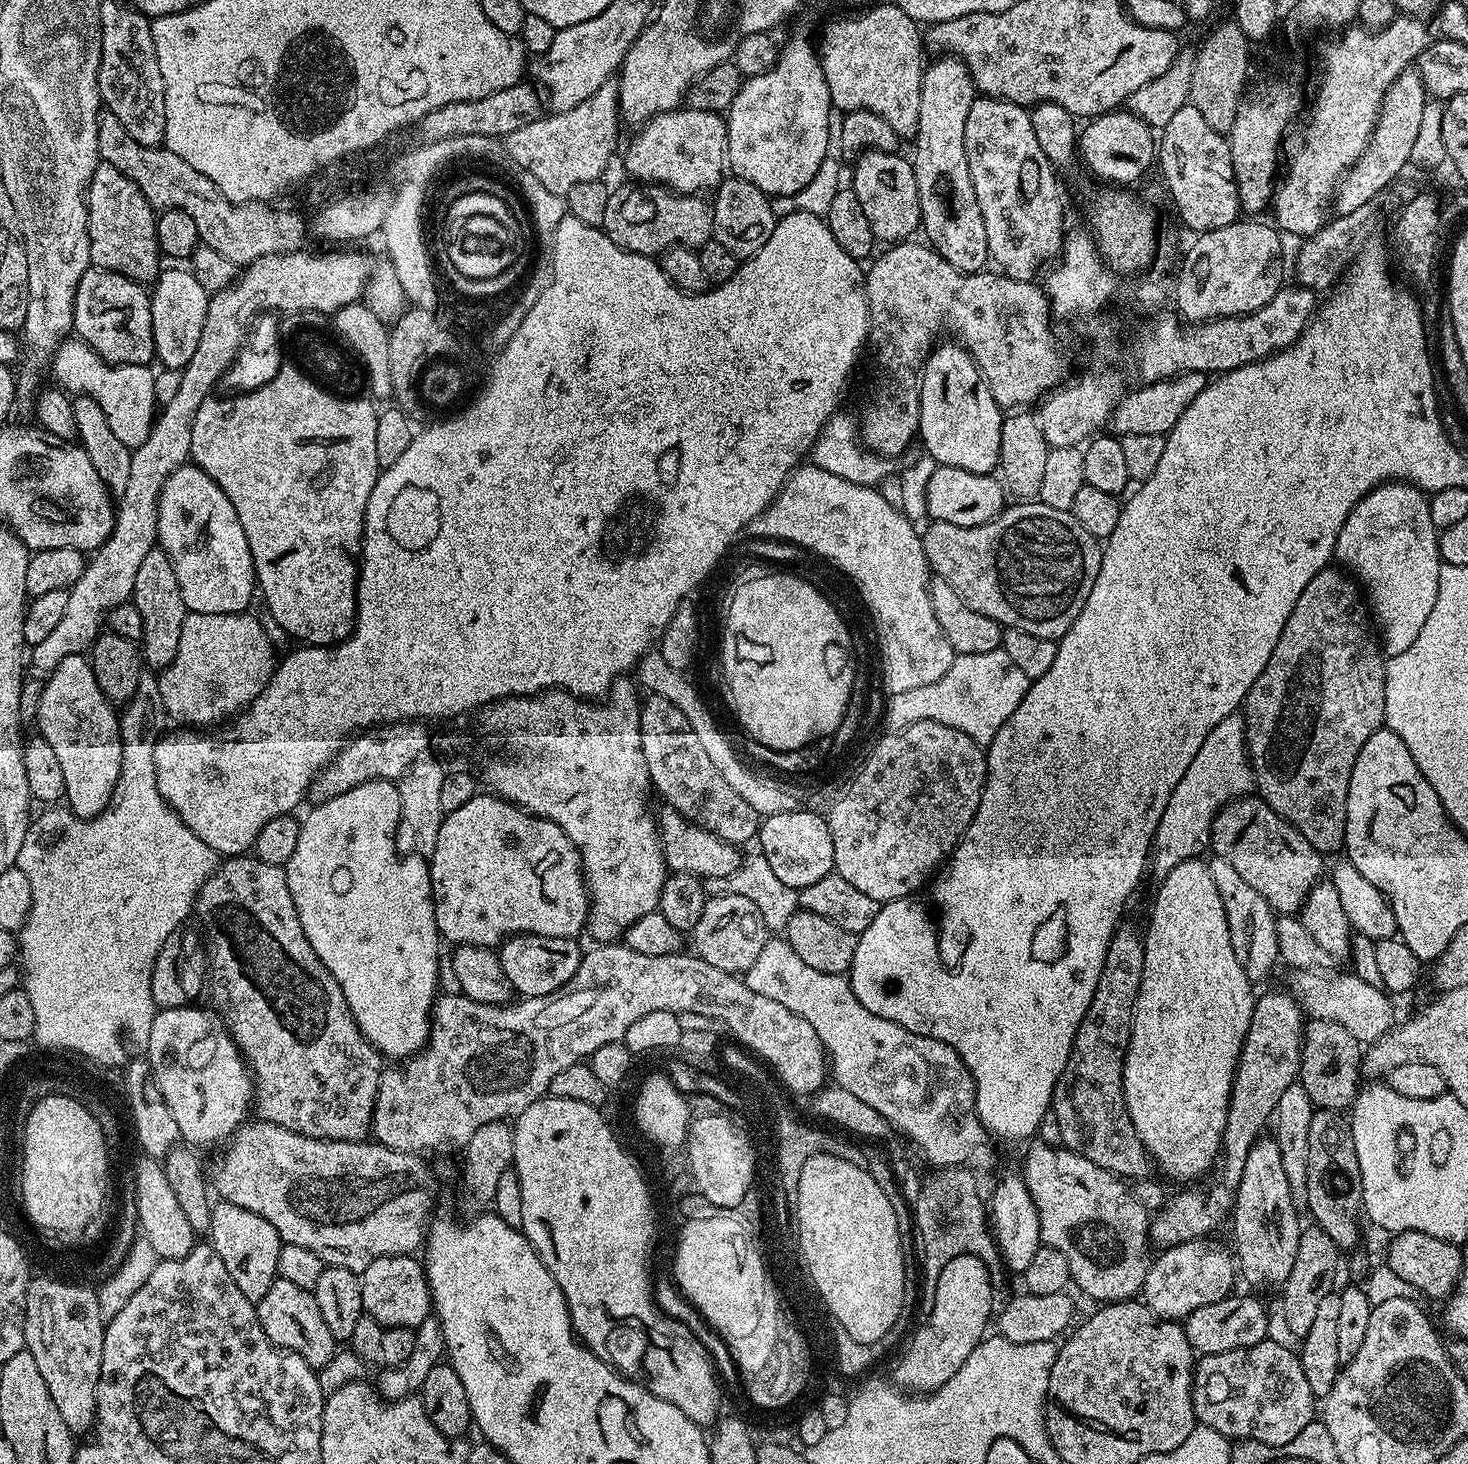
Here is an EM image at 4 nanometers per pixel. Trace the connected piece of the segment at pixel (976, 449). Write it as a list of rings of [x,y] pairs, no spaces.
[[[944,343],[928,353],[920,373],[919,443],[924,443],[923,451],[934,457],[937,465],[958,466],[958,470],[970,470],[970,474],[995,473],[1000,463],[1005,413],[994,402],[984,375],[963,344]]]

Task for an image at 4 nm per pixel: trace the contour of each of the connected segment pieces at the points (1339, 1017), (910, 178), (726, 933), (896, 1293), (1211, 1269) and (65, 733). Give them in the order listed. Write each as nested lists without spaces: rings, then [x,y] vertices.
[[[1320,970],[1315,972],[1293,971],[1290,991],[1296,997],[1297,1004],[1311,1019],[1338,1022],[1338,1026],[1346,1026],[1346,1030],[1350,1030],[1350,1034],[1354,1034],[1354,1038],[1361,1042],[1371,1042],[1382,1038],[1394,1026],[1392,1004],[1388,1001],[1391,1000],[1389,993],[1385,992],[1383,988],[1375,988],[1368,985],[1367,982],[1362,982],[1362,978],[1353,976],[1347,971],[1344,972],[1338,973],[1337,976],[1328,976],[1332,974],[1325,974]]]
[[[862,152],[855,157],[852,168],[850,187],[858,194],[858,202],[870,222],[870,230],[874,230],[877,241],[891,246],[915,237],[921,231],[920,199],[918,198],[918,182],[914,178],[911,159],[900,152]]]
[[[727,890],[721,893],[721,896],[709,895],[706,906],[702,906],[702,918],[698,918],[698,926],[692,928],[690,939],[696,947],[693,948],[695,955],[701,960],[718,966],[718,970],[729,972],[731,976],[740,976],[754,966],[758,954],[762,954],[762,946],[766,946],[770,938],[770,931],[754,902],[742,894]]]
[[[828,1153],[806,1158],[798,1178],[794,1232],[828,1312],[862,1344],[885,1339],[904,1308],[904,1247],[890,1198],[866,1170]]]
[[[1212,1238],[1191,1240],[1173,1248],[1165,1248],[1160,1257],[1148,1266],[1146,1282],[1142,1289],[1143,1303],[1162,1320],[1183,1321],[1198,1306],[1206,1306],[1226,1298],[1233,1291],[1232,1283],[1238,1280],[1234,1256]]]
[[[83,655],[62,658],[45,680],[48,681],[38,697],[35,717],[40,723],[38,732],[50,742],[62,766],[62,774],[66,777],[67,807],[81,820],[91,820],[108,807],[122,770],[118,712],[102,694],[91,663]]]

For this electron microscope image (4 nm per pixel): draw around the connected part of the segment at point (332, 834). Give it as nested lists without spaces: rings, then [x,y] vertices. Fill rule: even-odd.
[[[371,780],[354,790],[346,790],[346,794],[338,794],[338,798],[330,798],[326,802],[315,805],[308,817],[303,817],[298,834],[298,850],[290,854],[284,868],[286,882],[290,886],[290,898],[294,898],[294,910],[298,910],[298,922],[302,922],[302,930],[306,934],[306,942],[318,954],[318,958],[326,966],[326,970],[342,986],[342,994],[346,994],[346,1002],[354,1014],[360,1033],[376,1047],[381,1057],[400,1056],[407,1058],[416,1055],[430,1035],[432,1005],[438,996],[440,985],[440,959],[442,937],[434,918],[434,902],[432,901],[432,883],[428,873],[428,860],[415,854],[401,855],[396,850],[396,827],[400,824],[400,790],[393,781]]]

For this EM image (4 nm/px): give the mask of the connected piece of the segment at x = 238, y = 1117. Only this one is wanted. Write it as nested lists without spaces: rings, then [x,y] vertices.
[[[200,1007],[159,1009],[150,1026],[150,1038],[146,1045],[146,1059],[158,1082],[158,1090],[162,1090],[162,1098],[166,1106],[170,1106],[170,1114],[174,1114],[174,1122],[178,1122],[181,1137],[192,1146],[227,1141],[249,1119],[250,1109],[254,1104],[252,1078],[248,1065],[240,1055],[240,1049],[233,1042],[219,1012],[211,1007]]]

